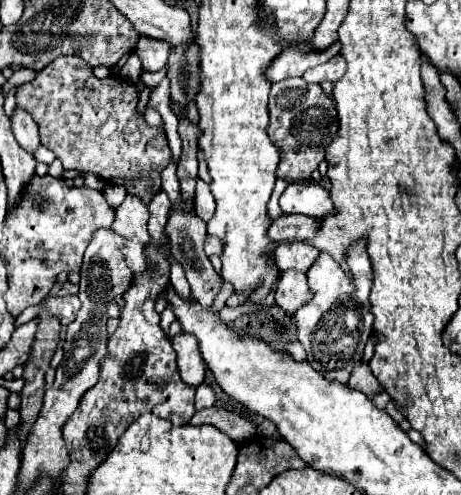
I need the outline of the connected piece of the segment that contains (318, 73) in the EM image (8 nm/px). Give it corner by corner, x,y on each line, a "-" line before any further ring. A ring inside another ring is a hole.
335,55
333,59
329,59
323,65
317,65
313,69
307,69
303,79
307,83
323,83
323,81
337,81
339,77
343,77
347,71
347,63
343,59
343,55

